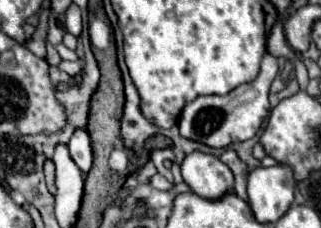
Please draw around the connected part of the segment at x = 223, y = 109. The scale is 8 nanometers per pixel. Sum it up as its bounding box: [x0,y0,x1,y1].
[179,55,277,147]

